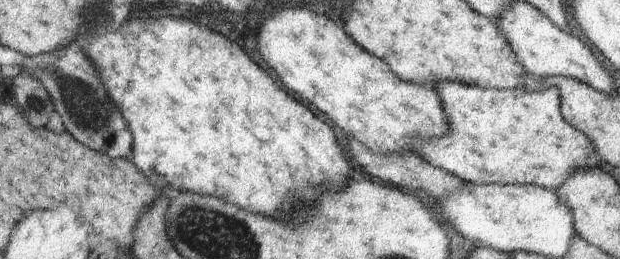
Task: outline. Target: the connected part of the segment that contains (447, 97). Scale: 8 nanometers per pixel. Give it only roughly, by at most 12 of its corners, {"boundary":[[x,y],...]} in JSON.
{"boundary":[[437,81],[415,153],[463,183],[553,191],[590,168],[557,88]]}

